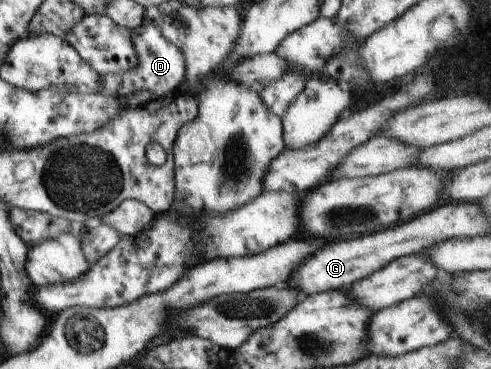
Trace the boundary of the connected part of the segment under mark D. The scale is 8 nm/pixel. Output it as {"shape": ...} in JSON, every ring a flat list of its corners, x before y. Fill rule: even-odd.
{"shape":[[152,23,138,25,129,31,137,63,129,71,99,75,97,92,94,93,119,98,139,90,147,90,158,98,176,92,176,88,185,78,186,70,181,52]]}

